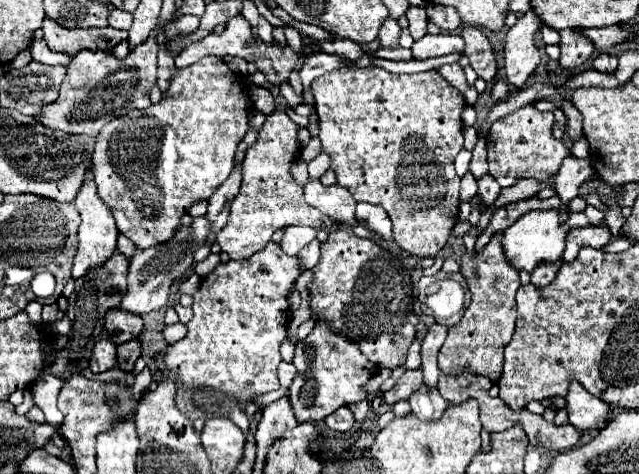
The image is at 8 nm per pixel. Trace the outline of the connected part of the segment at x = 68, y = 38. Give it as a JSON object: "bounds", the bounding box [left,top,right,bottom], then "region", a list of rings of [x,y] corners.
{"bounds":[43,20,127,58],"region":[[[43,20],[43,38],[53,52],[65,52],[71,58],[81,50],[103,50],[111,52],[119,42],[127,40],[125,30],[115,28],[91,28],[91,30],[71,30],[63,28],[57,22]]]}

